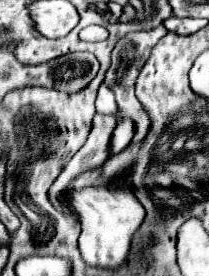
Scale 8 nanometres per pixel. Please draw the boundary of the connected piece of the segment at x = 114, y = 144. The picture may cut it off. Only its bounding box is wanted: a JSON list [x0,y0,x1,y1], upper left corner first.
[109,119,135,154]

